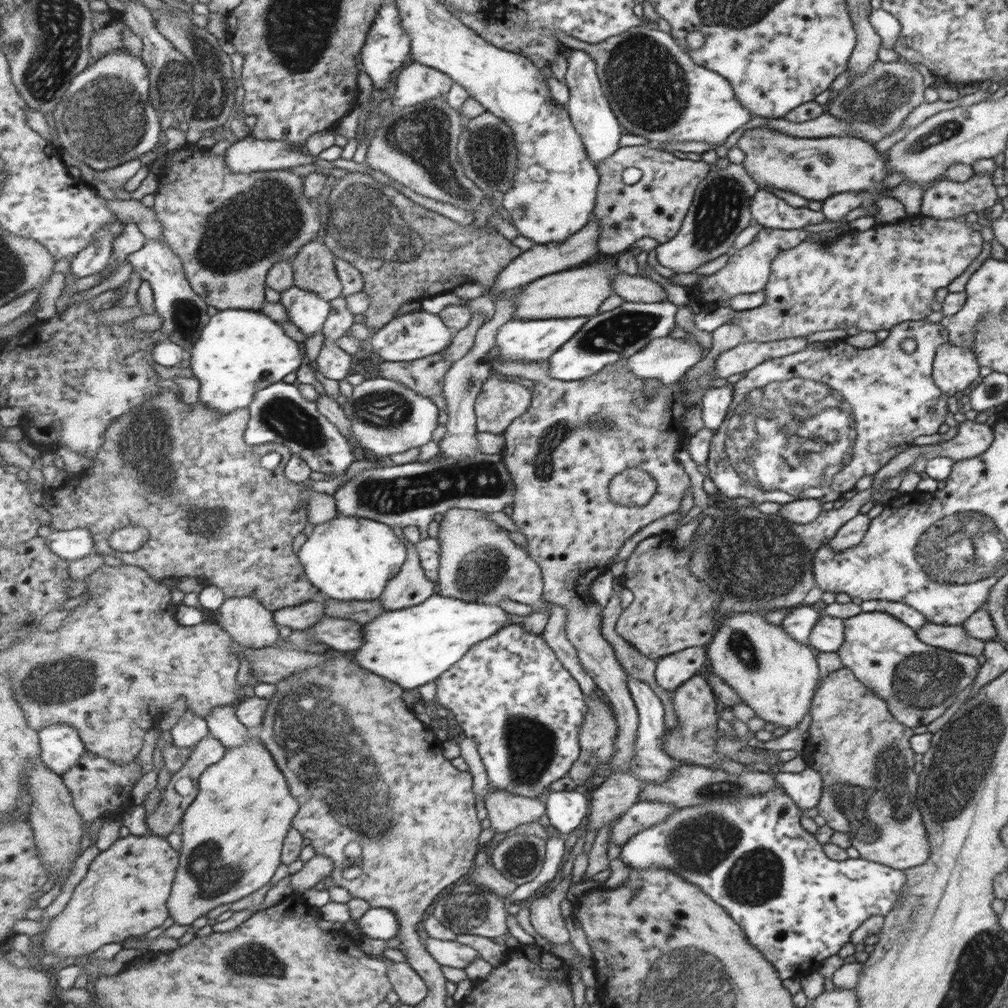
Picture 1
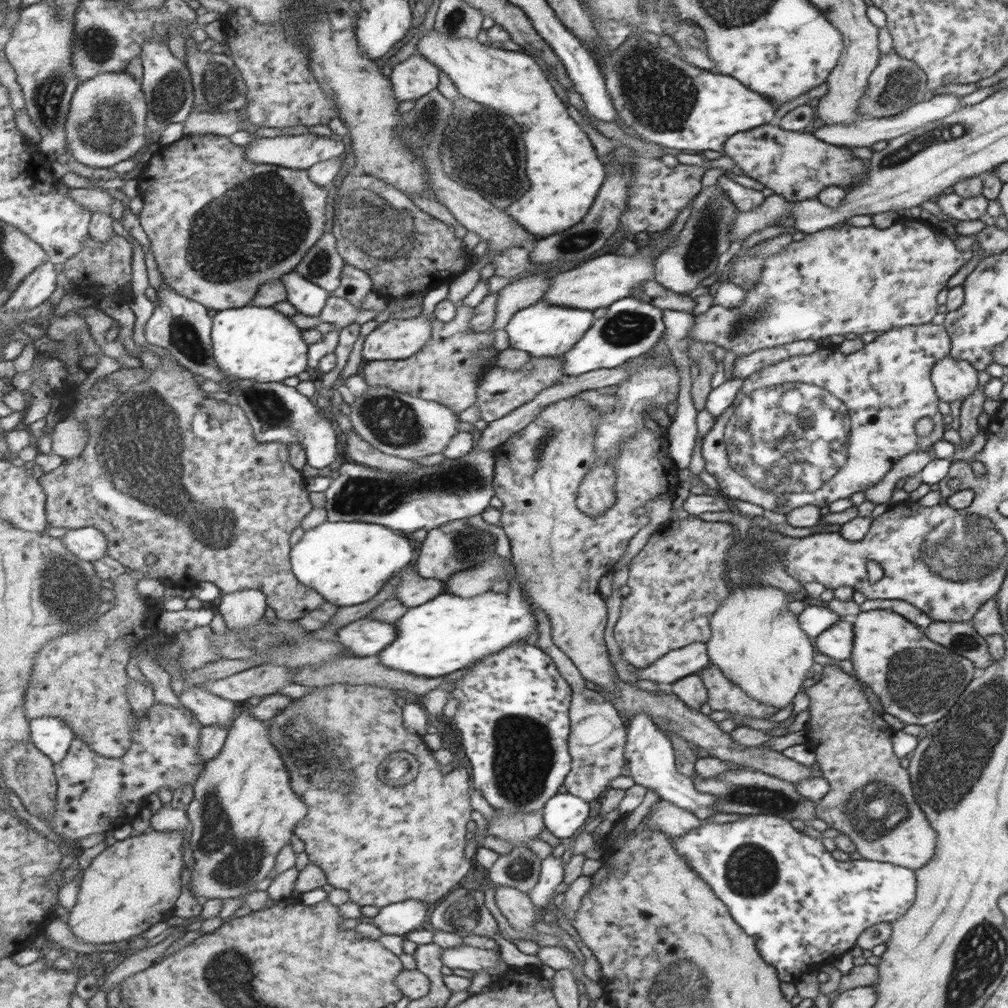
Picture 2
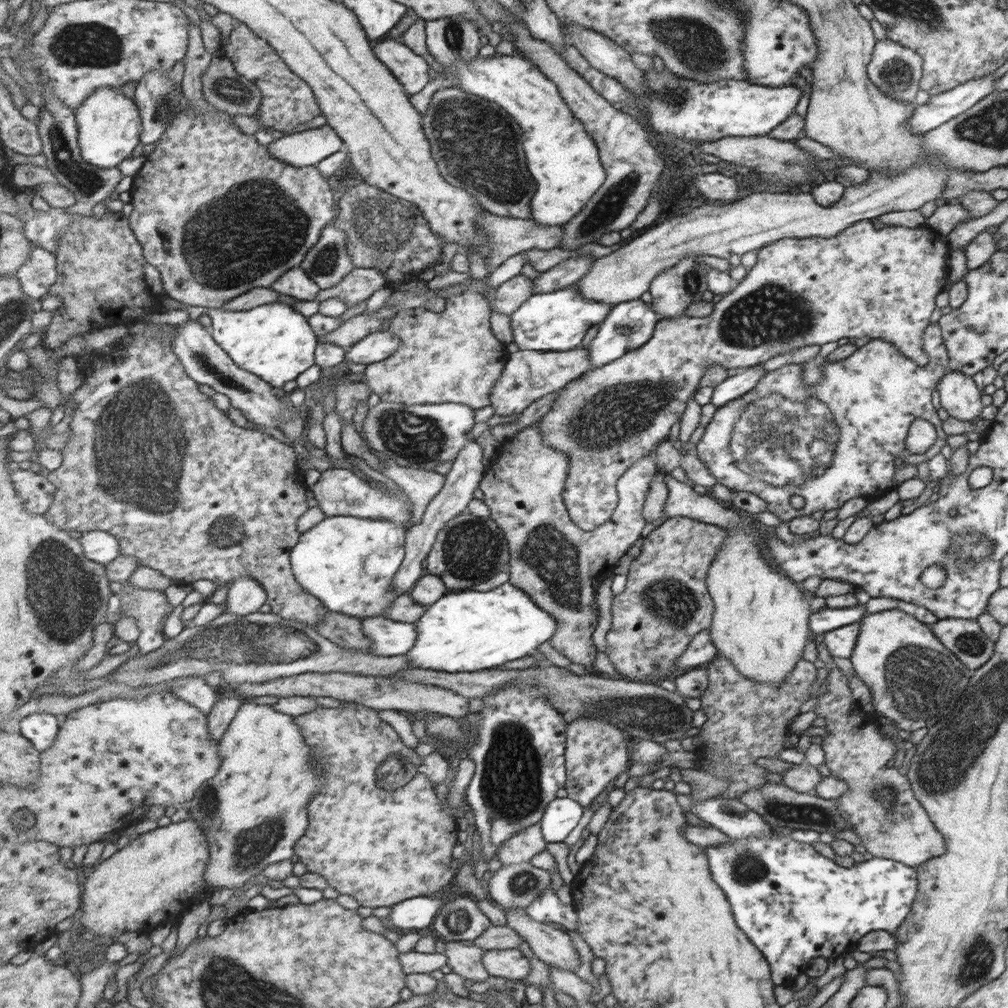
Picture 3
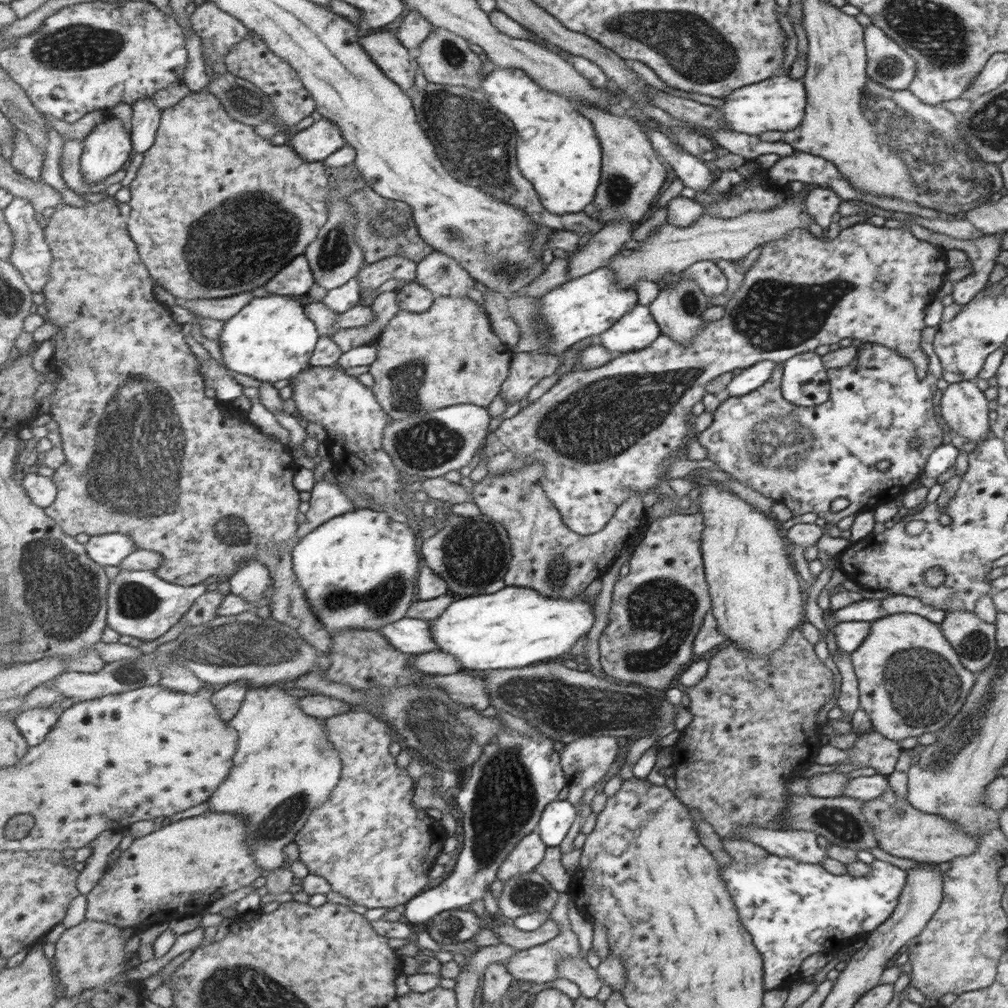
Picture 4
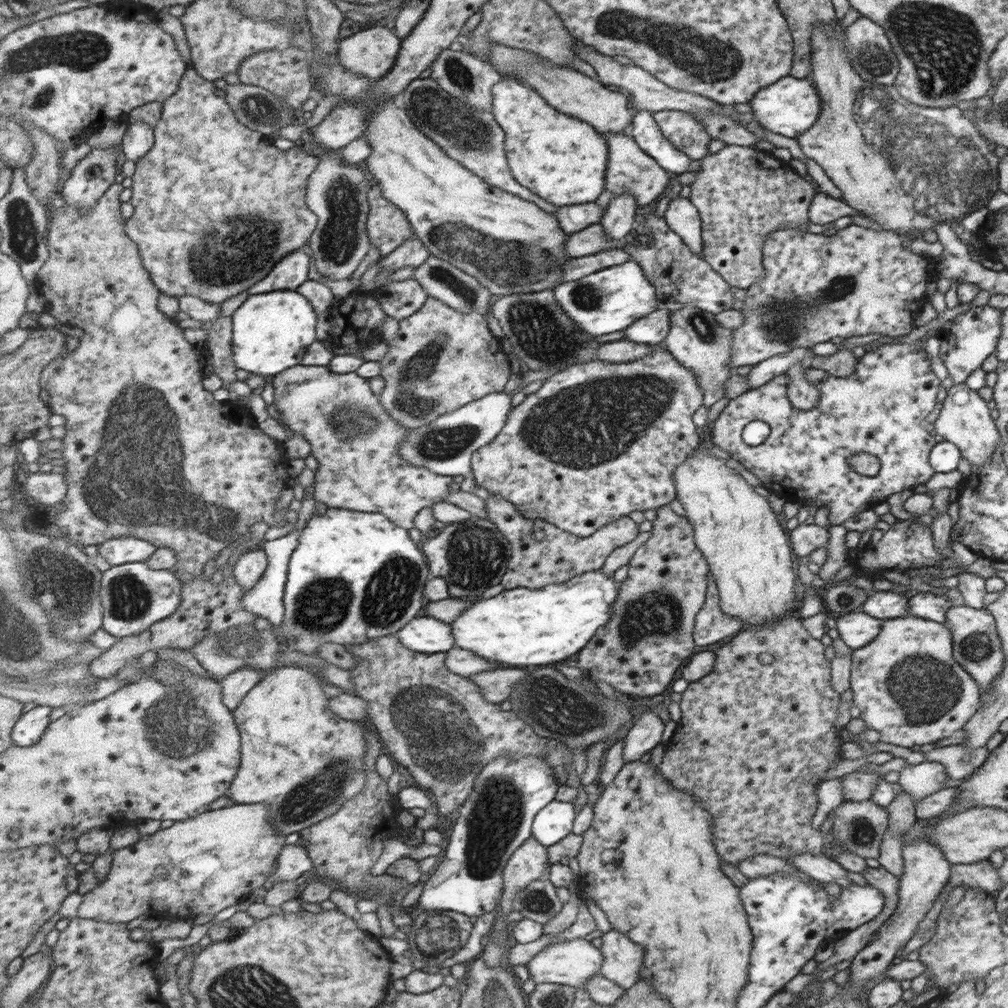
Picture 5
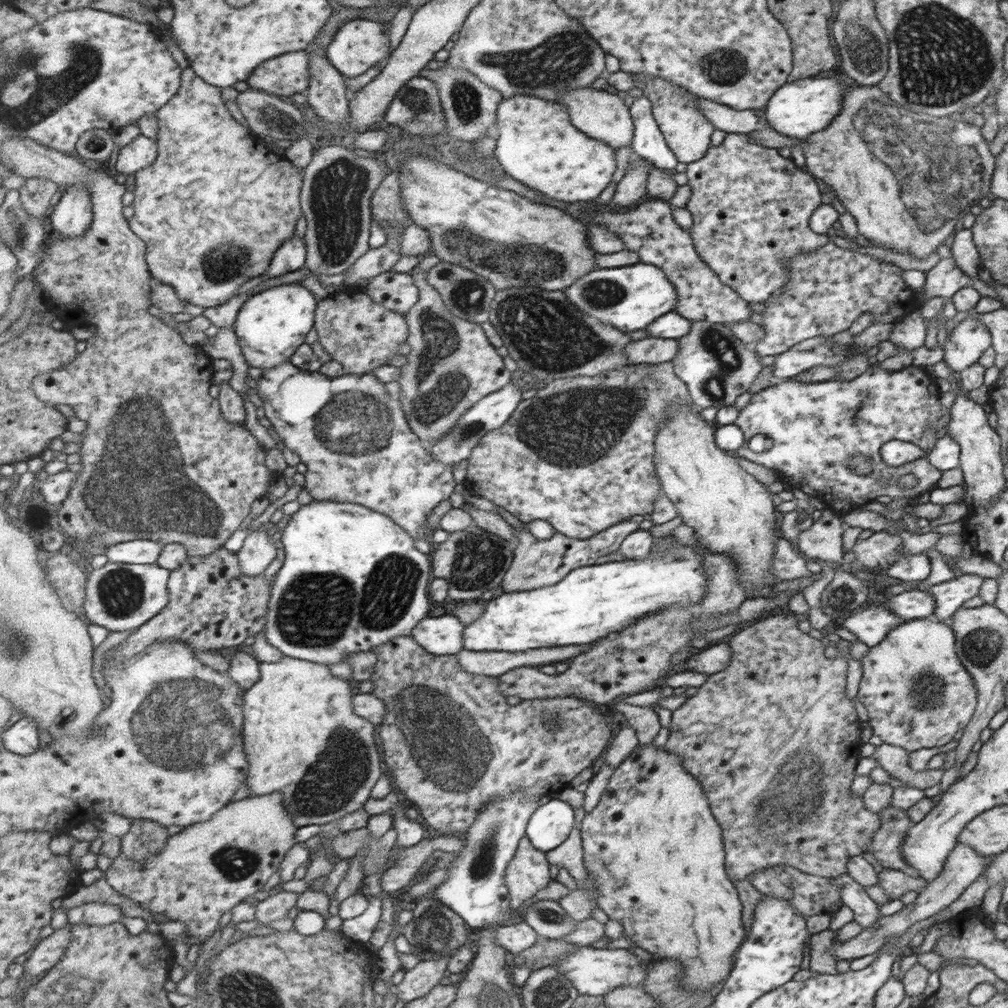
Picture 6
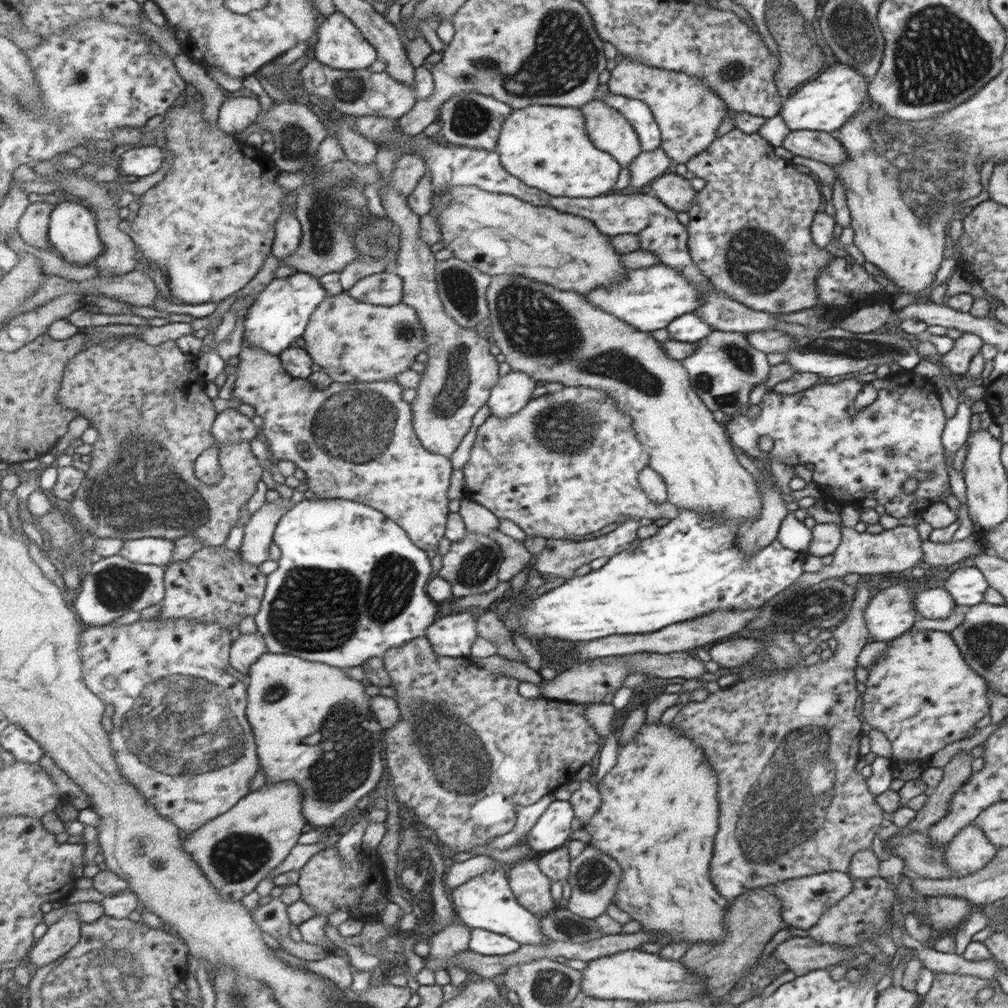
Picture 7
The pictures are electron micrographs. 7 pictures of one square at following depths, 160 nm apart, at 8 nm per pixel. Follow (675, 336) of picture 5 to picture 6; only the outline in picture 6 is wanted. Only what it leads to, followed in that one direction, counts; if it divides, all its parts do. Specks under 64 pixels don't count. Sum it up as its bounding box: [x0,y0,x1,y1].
[670,320,761,411]

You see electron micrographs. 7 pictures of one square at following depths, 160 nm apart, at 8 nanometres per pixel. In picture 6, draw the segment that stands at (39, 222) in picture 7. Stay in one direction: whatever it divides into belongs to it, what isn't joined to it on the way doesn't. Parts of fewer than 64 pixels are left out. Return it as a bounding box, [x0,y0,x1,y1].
[20,179,59,219]

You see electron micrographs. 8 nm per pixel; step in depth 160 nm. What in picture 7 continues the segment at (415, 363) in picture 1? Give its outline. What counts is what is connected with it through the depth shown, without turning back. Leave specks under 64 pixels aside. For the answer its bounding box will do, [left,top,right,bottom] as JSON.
[375,145,501,459]

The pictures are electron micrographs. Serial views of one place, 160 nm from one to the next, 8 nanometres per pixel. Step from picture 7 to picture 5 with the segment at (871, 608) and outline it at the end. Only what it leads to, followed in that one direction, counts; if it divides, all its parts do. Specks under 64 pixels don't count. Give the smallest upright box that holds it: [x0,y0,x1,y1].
[836,611,883,651]

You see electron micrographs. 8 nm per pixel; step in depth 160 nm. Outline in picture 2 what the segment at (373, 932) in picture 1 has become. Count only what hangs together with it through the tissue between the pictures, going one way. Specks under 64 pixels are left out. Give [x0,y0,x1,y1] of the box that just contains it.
[373,899,432,936]

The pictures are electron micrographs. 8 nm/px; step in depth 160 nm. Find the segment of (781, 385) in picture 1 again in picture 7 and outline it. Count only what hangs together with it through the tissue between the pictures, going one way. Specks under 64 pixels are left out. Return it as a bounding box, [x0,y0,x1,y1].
[725,371,950,518]

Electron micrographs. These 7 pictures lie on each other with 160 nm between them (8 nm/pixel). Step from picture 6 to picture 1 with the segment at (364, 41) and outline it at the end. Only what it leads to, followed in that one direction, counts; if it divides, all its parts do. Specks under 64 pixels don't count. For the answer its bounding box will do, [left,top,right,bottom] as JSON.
[391,62,454,109]

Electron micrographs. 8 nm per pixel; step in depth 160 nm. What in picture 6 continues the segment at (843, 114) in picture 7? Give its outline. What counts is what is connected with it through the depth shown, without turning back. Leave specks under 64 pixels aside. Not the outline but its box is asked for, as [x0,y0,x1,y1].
[763,77,846,139]

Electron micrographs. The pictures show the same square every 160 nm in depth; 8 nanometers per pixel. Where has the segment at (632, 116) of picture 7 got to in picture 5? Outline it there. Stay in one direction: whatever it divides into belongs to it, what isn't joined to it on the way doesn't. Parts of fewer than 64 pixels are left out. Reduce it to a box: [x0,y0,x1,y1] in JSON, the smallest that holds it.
[631,110,690,173]

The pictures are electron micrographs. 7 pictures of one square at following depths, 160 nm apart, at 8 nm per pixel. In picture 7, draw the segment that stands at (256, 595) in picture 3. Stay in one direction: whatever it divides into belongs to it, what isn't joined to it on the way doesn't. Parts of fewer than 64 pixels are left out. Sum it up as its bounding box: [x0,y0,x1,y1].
[239,497,293,564]

